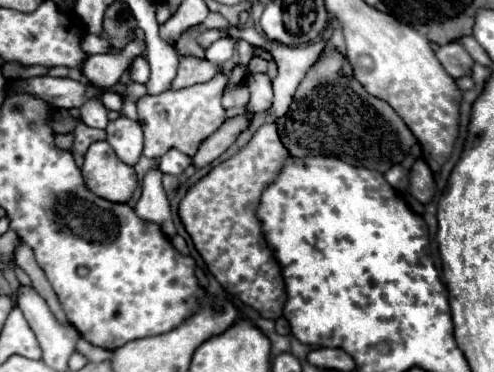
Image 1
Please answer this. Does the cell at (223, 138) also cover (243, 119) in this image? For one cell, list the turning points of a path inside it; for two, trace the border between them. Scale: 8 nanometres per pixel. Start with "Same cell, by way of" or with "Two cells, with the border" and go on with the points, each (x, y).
Same cell, by way of (232, 128)

